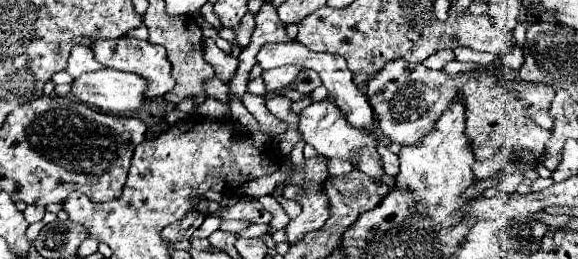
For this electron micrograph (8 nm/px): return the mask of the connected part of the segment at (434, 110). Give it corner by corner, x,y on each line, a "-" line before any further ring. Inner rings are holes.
394,60
386,64
368,82
368,102
380,116
378,128
396,144
414,146
422,136
428,136
442,112
462,96
466,116
466,136
472,148
492,146
510,160
524,156
542,156
552,132
538,126
530,116
548,110
554,100
554,88
546,84
508,82
502,76
490,72
460,72
446,74
444,70
430,70
424,64
410,64
406,60

